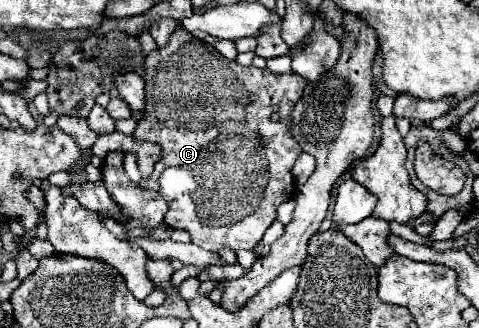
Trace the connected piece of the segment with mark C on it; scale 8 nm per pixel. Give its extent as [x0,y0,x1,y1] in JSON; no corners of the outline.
[132,30,306,252]

